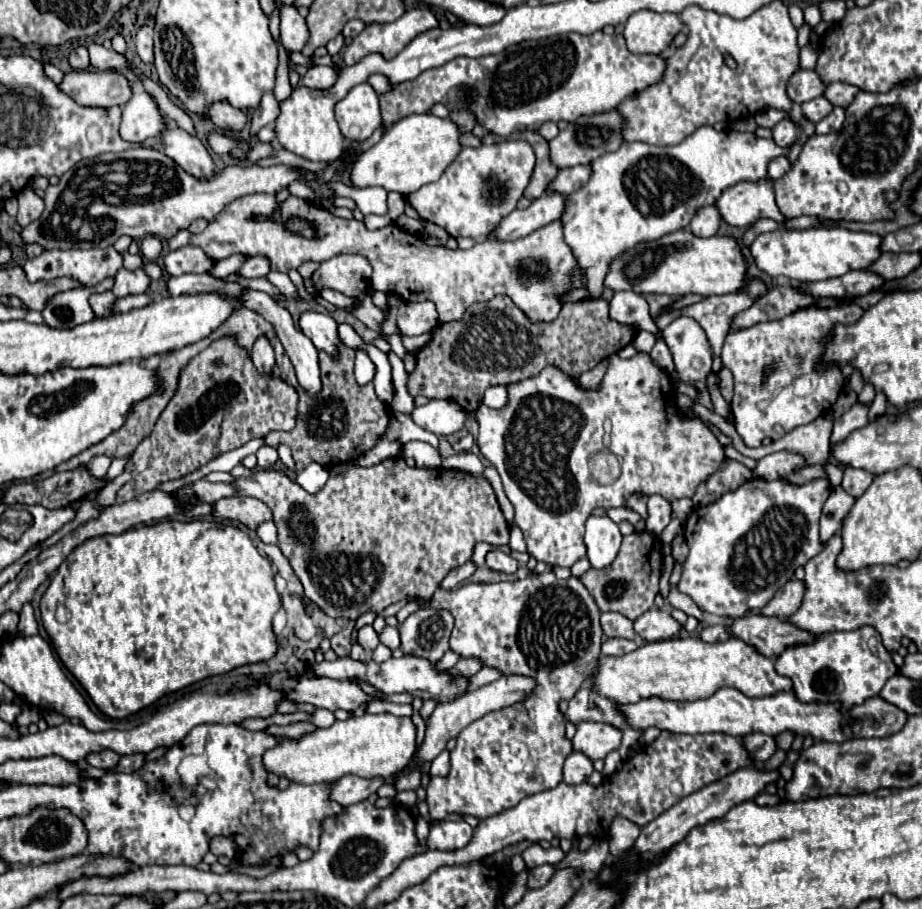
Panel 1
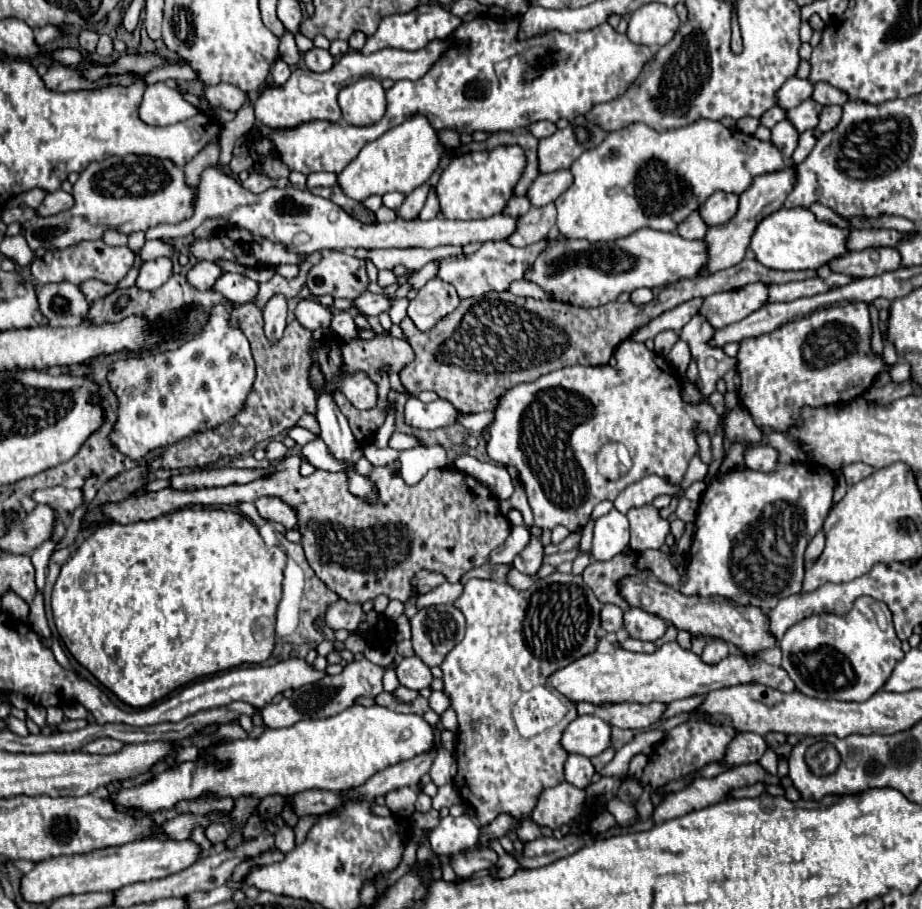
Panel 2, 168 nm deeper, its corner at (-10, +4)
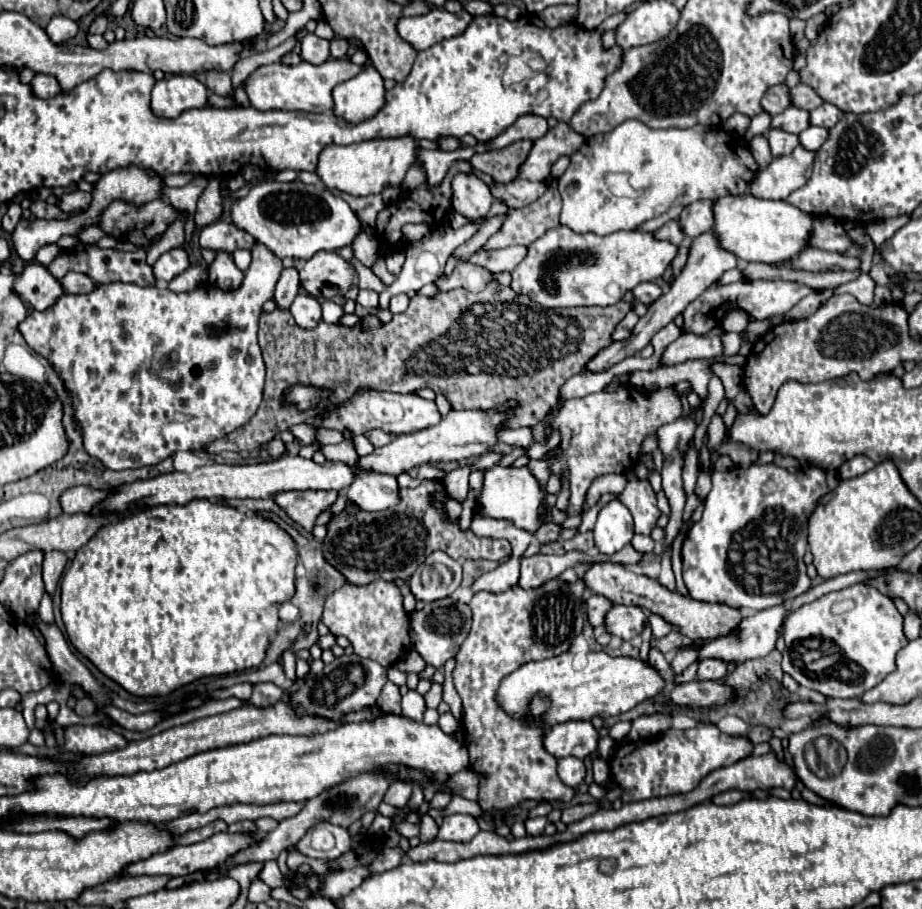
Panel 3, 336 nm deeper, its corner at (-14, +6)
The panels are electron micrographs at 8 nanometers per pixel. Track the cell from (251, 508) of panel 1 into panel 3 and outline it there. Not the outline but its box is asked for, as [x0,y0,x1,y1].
[274,491,338,531]

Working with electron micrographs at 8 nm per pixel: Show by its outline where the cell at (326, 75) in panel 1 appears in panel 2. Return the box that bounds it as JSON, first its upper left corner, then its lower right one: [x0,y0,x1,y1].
[302,47,334,73]

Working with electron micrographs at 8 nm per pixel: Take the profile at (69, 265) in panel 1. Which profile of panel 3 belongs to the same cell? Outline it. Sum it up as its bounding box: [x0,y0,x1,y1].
[48,243,154,285]

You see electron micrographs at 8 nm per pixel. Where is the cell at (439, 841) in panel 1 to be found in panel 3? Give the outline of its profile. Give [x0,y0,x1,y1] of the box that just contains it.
[438,815,480,843]

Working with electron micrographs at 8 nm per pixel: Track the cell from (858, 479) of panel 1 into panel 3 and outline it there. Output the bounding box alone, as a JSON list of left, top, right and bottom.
[840,455,874,479]

